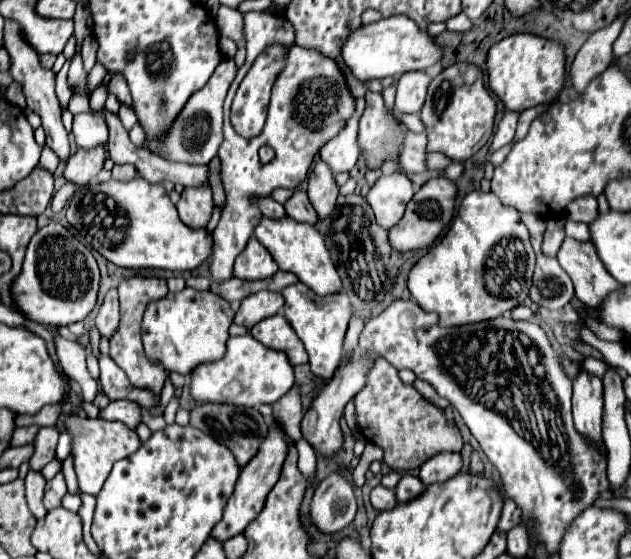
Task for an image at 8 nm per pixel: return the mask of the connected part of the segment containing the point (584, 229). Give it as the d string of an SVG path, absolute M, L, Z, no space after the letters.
M560 216L560 220L564 222L564 232L566 236L570 238L576 238L576 240L590 240L590 232L588 232L588 226L582 224L582 222L572 222L568 216Z

